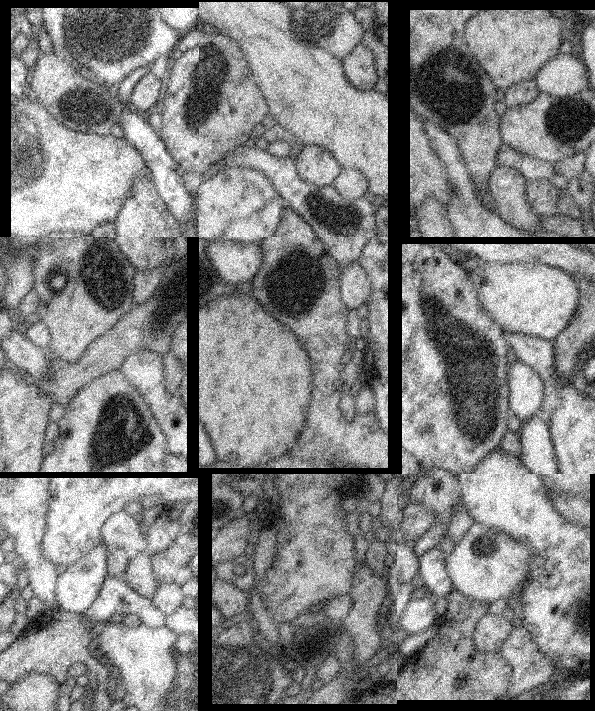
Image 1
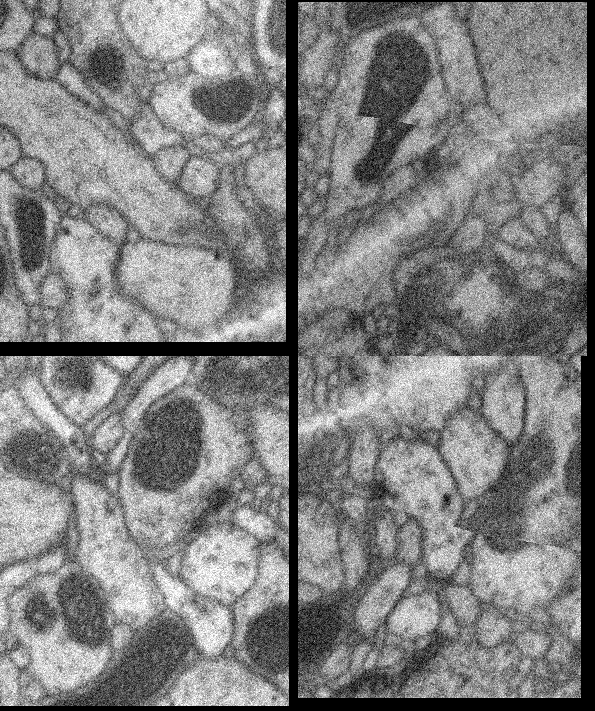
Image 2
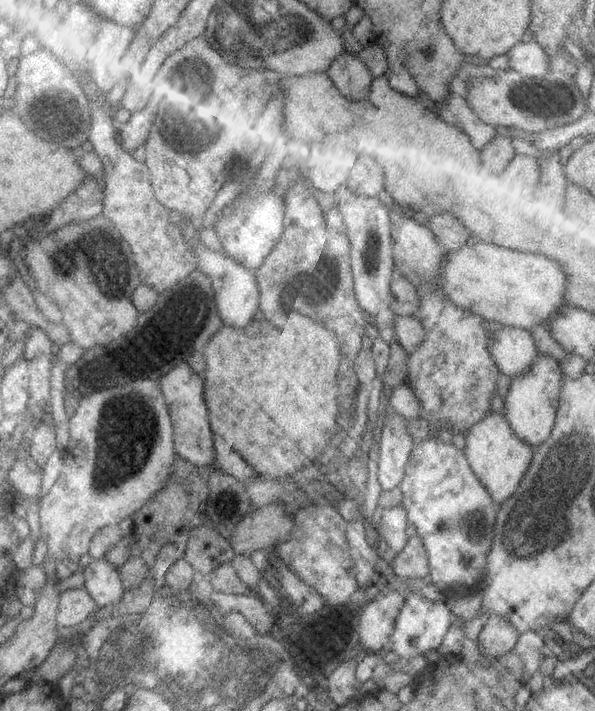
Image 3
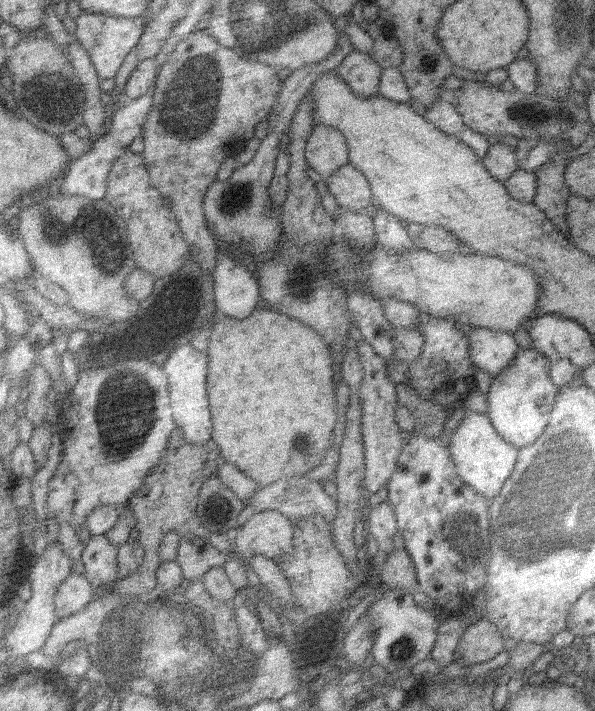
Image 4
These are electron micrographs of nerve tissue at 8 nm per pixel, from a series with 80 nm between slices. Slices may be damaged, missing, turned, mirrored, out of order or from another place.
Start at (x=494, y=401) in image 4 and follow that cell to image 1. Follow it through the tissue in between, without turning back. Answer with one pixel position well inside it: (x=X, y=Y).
(x=536, y=455)

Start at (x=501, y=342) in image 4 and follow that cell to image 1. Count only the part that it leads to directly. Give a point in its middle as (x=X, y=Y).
(x=526, y=391)

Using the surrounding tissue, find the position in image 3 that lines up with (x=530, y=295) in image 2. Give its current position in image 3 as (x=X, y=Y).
(x=235, y=645)

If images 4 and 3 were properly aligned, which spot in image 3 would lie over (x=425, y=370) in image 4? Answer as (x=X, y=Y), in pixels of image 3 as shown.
(x=437, y=363)

